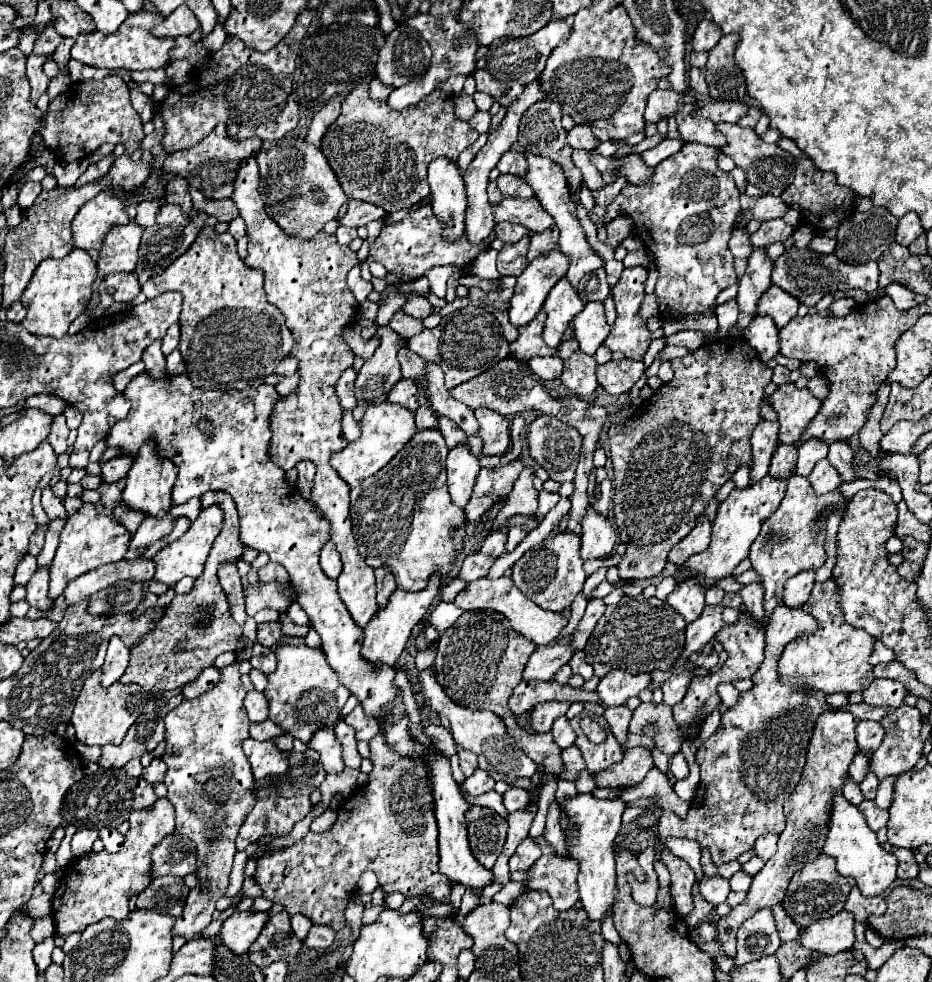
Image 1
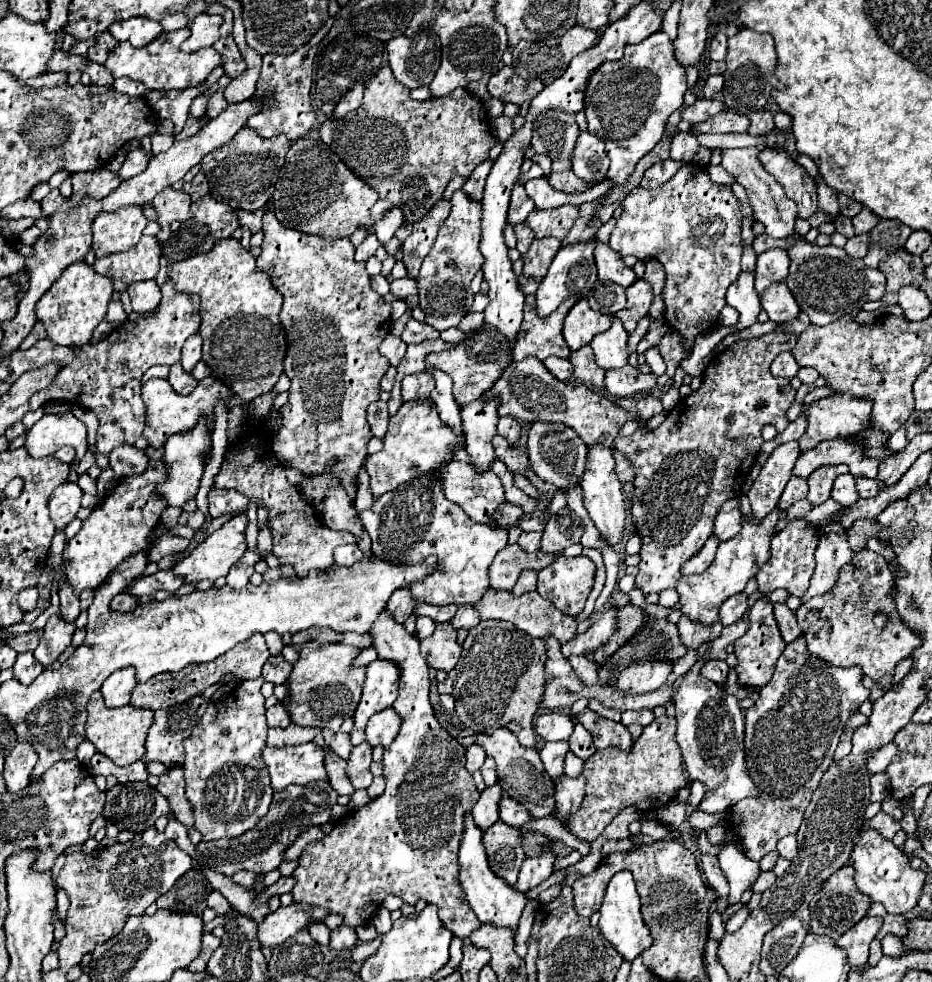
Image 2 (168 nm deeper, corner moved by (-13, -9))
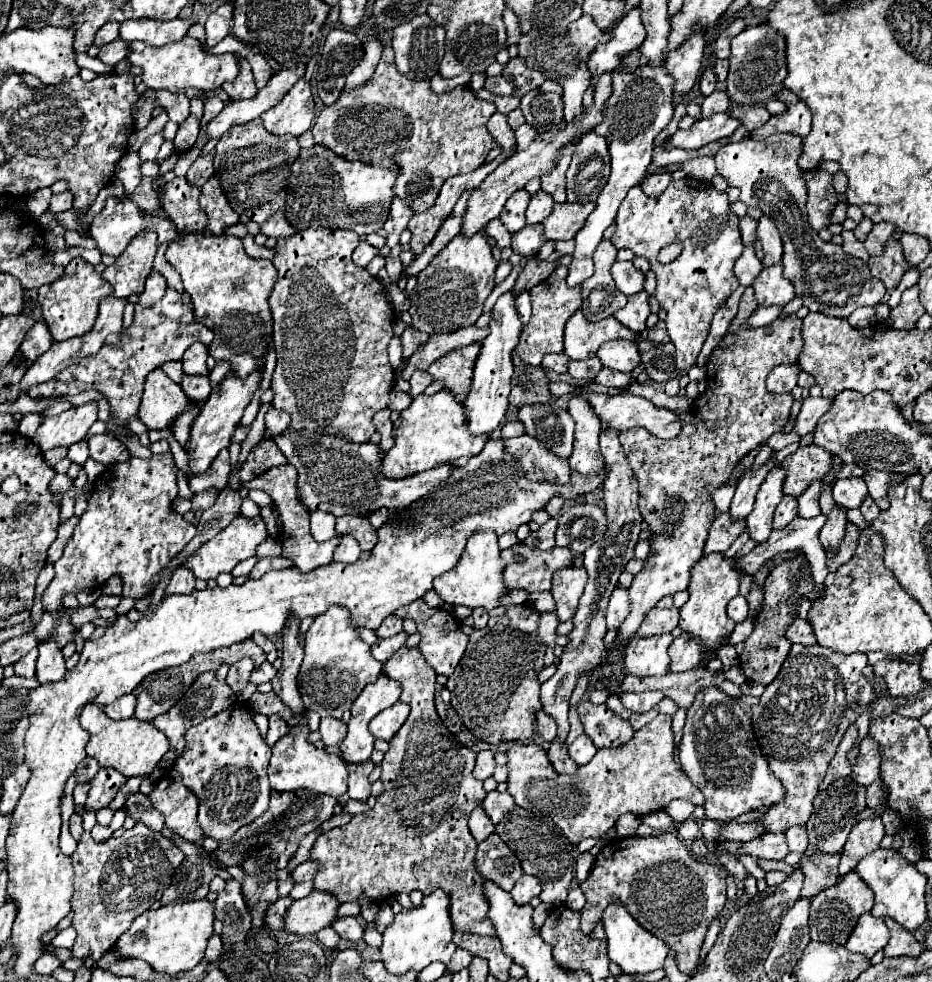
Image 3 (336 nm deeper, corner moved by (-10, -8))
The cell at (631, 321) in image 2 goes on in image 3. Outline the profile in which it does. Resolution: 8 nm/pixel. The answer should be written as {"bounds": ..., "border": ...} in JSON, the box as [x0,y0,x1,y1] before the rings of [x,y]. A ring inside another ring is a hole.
{"bounds":[614,291,650,333],"border":[[[646,291],[630,295],[626,307],[614,313],[614,317],[634,333],[644,331],[644,323],[646,323],[648,315],[650,315],[650,307],[648,307],[648,293]]]}

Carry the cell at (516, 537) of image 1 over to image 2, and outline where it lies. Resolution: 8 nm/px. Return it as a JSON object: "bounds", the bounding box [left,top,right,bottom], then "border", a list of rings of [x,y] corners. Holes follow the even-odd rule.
{"bounds":[541,506,583,552],"border":[[[565,506],[559,510],[557,516],[553,516],[543,532],[541,540],[541,552],[563,552],[565,548],[577,544],[583,536],[583,524],[575,518],[573,510]]]}

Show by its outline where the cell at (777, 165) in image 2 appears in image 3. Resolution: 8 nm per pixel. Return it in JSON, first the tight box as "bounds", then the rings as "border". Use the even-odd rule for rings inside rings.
{"bounds":[802,171,838,231],"border":[[[802,171],[802,179],[808,187],[808,223],[818,231],[830,223],[828,215],[838,203],[838,193],[832,187],[832,175],[826,171]]]}

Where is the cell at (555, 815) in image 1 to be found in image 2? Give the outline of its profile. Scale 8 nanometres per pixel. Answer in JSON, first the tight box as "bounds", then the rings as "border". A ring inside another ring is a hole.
{"bounds":[555,774,585,824],"border":[[[563,774],[561,780],[555,782],[555,792],[557,792],[557,818],[565,824],[567,816],[571,812],[577,812],[577,808],[583,802],[585,776],[579,774],[577,778],[569,778],[567,774]]]}

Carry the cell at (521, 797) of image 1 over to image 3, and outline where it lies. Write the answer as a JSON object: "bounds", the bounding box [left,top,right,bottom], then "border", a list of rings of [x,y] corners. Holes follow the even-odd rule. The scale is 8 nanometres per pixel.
{"bounds":[482,791,516,825],"border":[[[490,791],[490,793],[486,795],[486,799],[482,801],[482,807],[484,807],[484,811],[488,813],[488,817],[492,819],[492,823],[498,825],[498,823],[516,807],[516,803],[514,803],[514,799],[508,795],[508,791],[504,791],[504,793],[500,793],[500,791]]]}

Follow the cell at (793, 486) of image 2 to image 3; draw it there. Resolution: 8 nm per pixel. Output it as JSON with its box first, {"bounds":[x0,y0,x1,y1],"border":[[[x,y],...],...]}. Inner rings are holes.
{"bounds":[774,495,798,529],"border":[[[784,495],[774,513],[774,529],[786,527],[798,515],[798,499],[794,495]]]}

